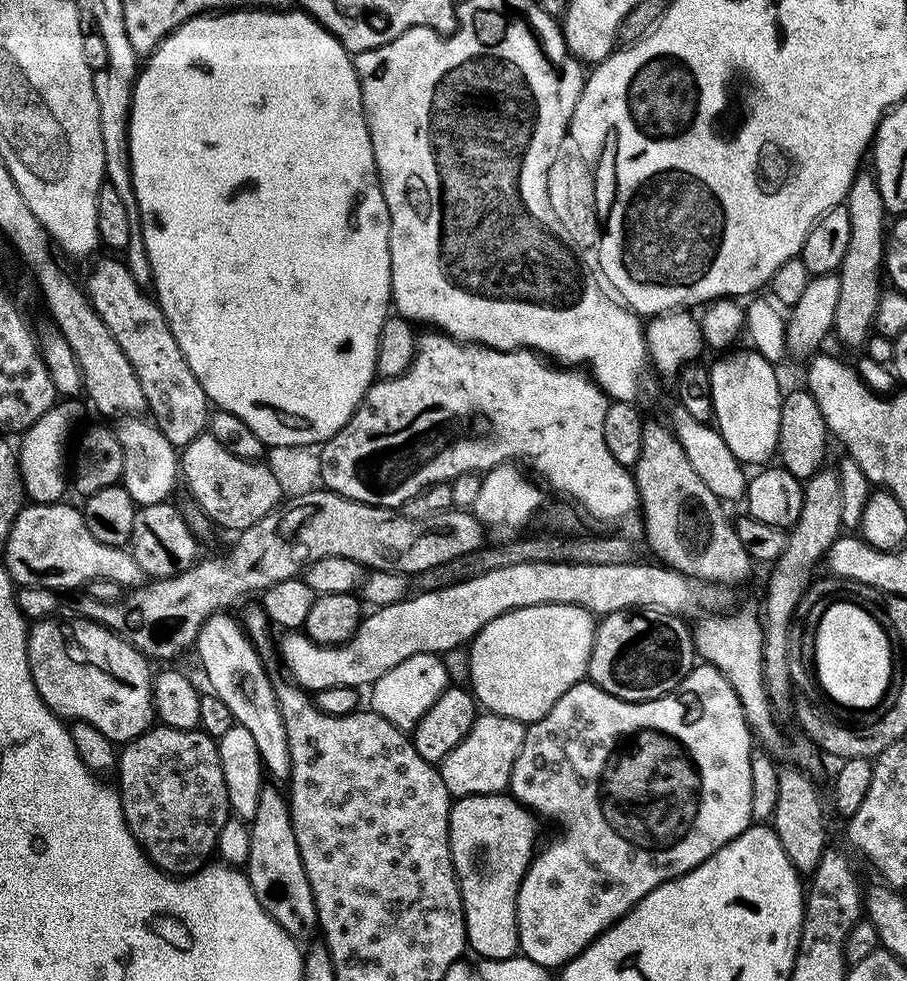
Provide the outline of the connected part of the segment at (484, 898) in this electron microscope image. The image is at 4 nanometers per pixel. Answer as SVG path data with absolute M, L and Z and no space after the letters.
M511 794L461 796L453 803L450 814L450 854L464 903L464 925L468 935L466 944L471 951L473 948L477 952L480 960L517 955L520 935L516 925L516 899L522 878L538 851L536 823L537 817Z

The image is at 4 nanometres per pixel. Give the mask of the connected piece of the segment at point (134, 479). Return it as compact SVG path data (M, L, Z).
M148 418L121 419L116 428L116 437L122 442L124 454L122 486L130 494L130 498L137 506L165 503L169 499L168 495L175 490L176 484L178 488L180 471L178 449L170 442L166 442L164 435Z

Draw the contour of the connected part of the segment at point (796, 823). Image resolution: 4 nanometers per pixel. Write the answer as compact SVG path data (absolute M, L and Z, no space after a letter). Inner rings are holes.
M799 766L780 768L778 774L778 806L774 810L770 827L778 834L786 858L801 874L810 874L818 866L824 849L829 843L828 832L824 829L824 804L820 801L820 792L811 780L809 773Z

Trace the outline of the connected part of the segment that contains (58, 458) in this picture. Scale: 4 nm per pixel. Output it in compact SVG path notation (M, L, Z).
M64 398L53 404L50 410L46 410L46 414L42 414L42 418L38 418L38 422L34 422L34 426L30 426L28 431L23 433L21 444L18 444L18 459L20 461L20 480L24 483L24 491L27 499L34 504L54 504L65 499L64 491L69 491L70 488L70 445L74 440L74 432L72 436L72 420L76 420L80 416L80 403L76 398Z

